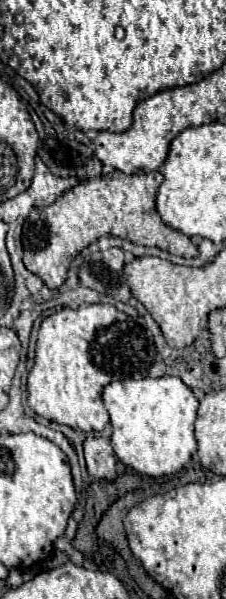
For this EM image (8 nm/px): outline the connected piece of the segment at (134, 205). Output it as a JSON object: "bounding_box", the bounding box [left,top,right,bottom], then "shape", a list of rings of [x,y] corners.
{"bounding_box":[25,171,199,289],"shape":[[[113,171],[111,175],[93,177],[79,183],[77,187],[61,195],[57,203],[41,207],[41,211],[37,211],[35,207],[29,215],[33,215],[33,219],[41,219],[41,223],[49,227],[49,239],[45,239],[45,247],[25,247],[25,267],[41,277],[49,289],[59,289],[67,279],[67,269],[75,255],[79,255],[85,247],[107,233],[129,239],[135,245],[153,245],[159,249],[165,249],[167,241],[169,253],[179,257],[197,257],[199,251],[191,243],[191,239],[181,231],[165,225],[155,209],[155,197],[161,183],[163,175],[159,171],[139,175]]]}

